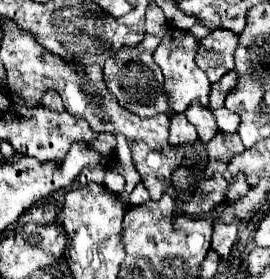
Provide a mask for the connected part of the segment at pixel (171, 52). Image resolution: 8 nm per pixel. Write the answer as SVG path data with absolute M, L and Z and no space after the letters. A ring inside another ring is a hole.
M169 28L167 34L161 38L153 60L157 62L157 66L163 70L165 76L165 94L169 98L169 106L173 112L185 112L185 108L197 100L203 106L209 104L209 78L207 74L195 64L195 56L199 50L199 38L193 36L189 30L181 30L181 28Z

